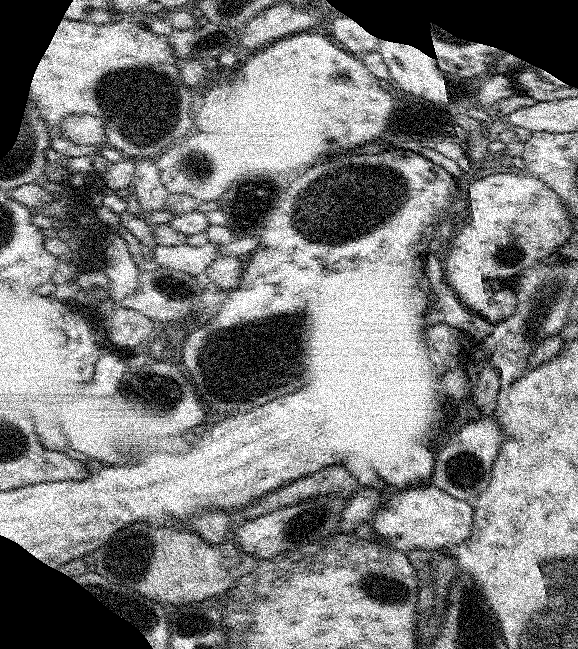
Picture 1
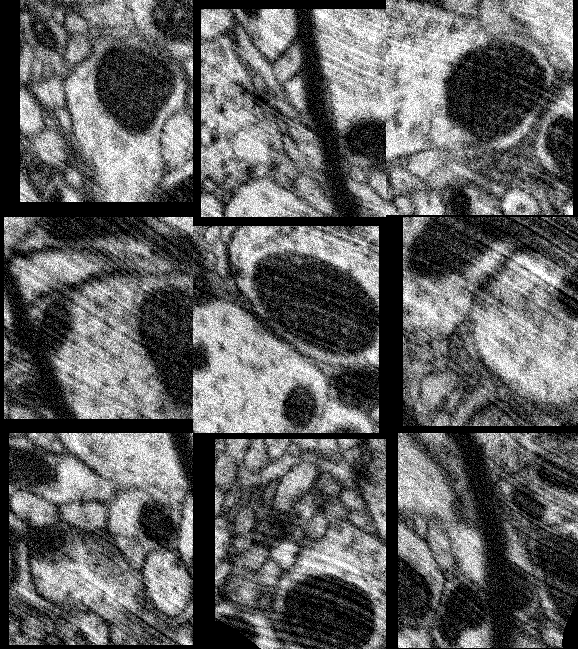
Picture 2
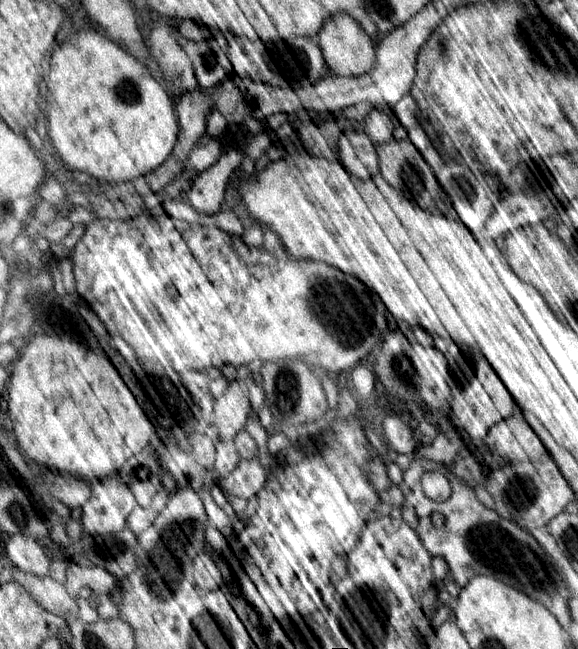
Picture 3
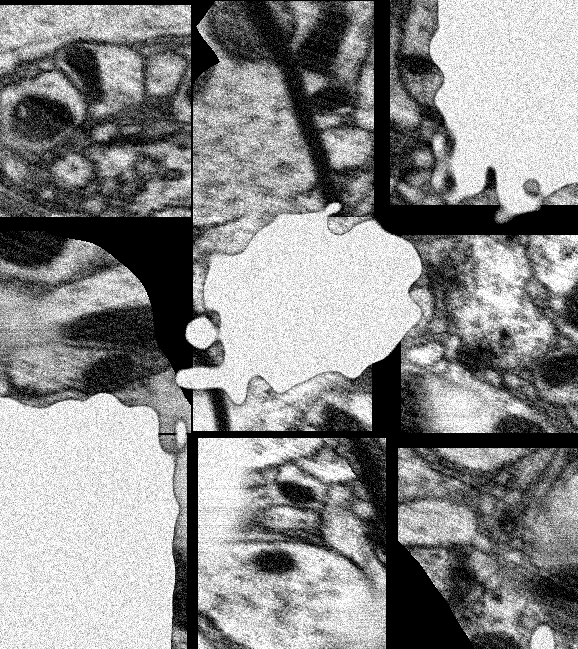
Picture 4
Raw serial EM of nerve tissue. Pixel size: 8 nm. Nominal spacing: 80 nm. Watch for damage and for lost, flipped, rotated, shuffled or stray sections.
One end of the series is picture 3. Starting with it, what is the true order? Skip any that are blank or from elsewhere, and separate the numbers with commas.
3, 4, 1, 2

